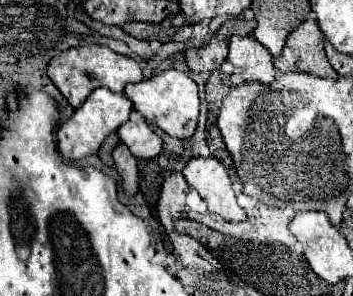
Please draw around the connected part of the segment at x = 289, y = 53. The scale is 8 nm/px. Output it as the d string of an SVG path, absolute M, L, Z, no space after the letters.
M309 17L287 39L287 45L279 57L275 57L275 69L279 73L309 73L315 77L337 77L323 51L323 35L317 21Z

